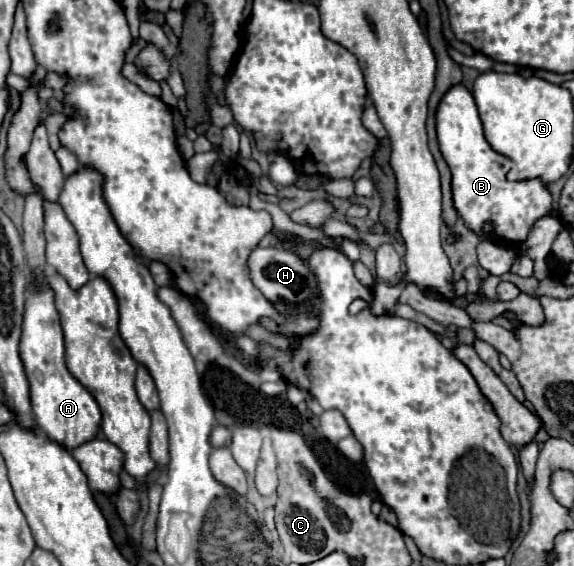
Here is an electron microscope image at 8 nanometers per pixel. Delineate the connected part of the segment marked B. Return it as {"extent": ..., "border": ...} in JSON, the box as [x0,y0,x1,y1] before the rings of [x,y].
{"extent":[436,84,552,242],"border":[[[464,84],[452,86],[452,90],[448,90],[448,94],[444,94],[444,98],[440,100],[436,108],[436,134],[442,156],[452,172],[452,192],[456,210],[480,238],[484,238],[484,222],[492,222],[496,238],[504,238],[508,242],[522,242],[526,240],[530,226],[538,218],[550,214],[552,196],[540,180],[506,180],[510,162],[502,154],[494,152],[486,142],[474,96]]]}

